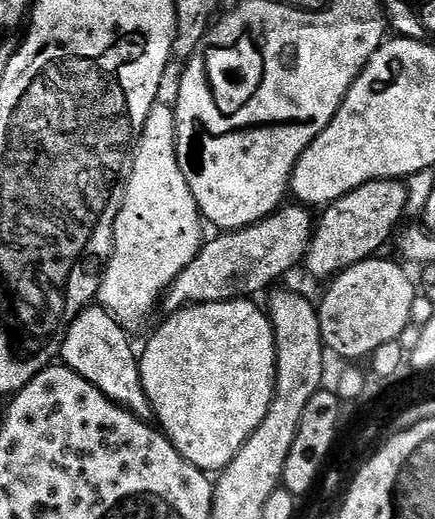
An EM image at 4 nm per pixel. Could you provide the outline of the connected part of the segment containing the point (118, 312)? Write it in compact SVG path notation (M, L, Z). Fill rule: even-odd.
M156 104L145 120L125 200L115 221L115 249L99 285L98 305L125 328L139 326L160 305L167 289L193 264L203 248L204 219L189 184L181 172L175 143L175 112L170 105Z

